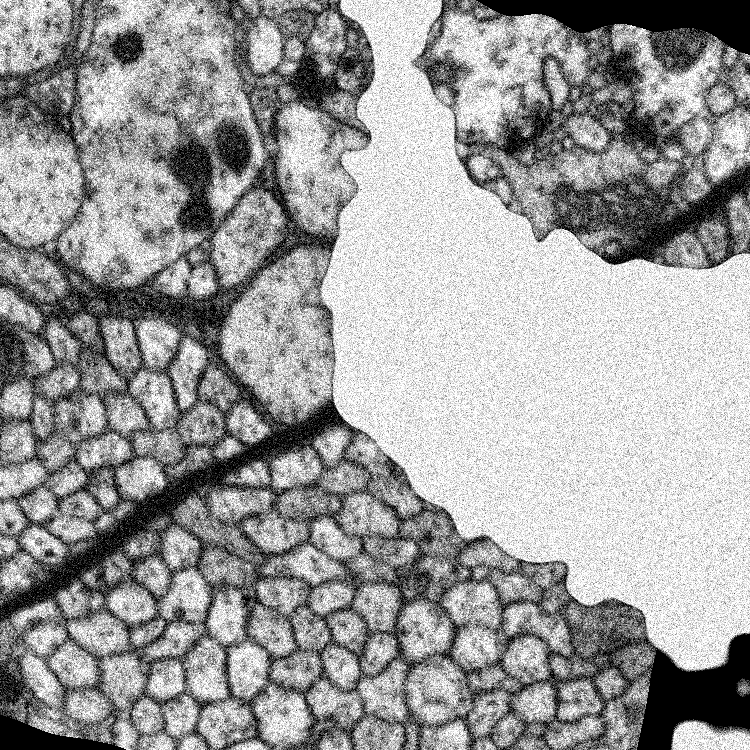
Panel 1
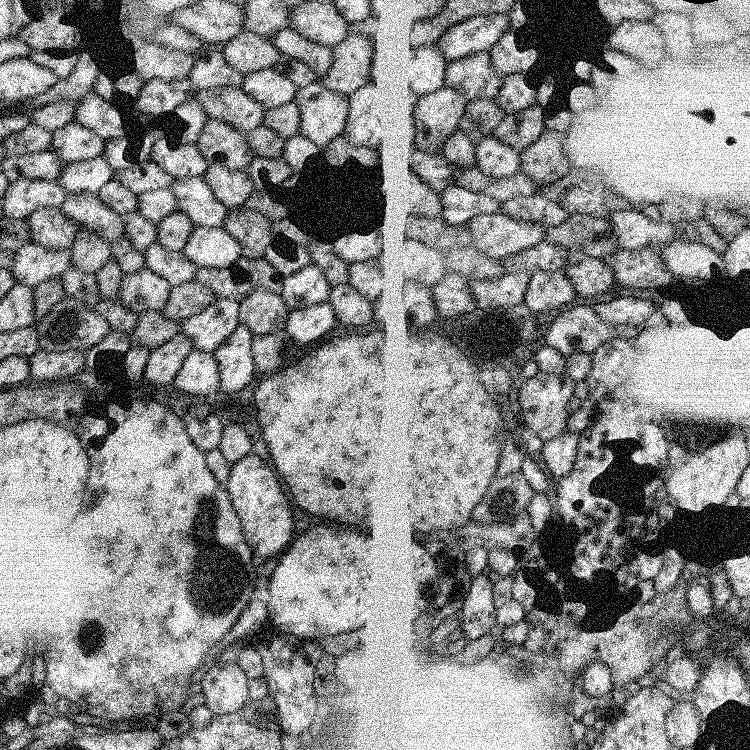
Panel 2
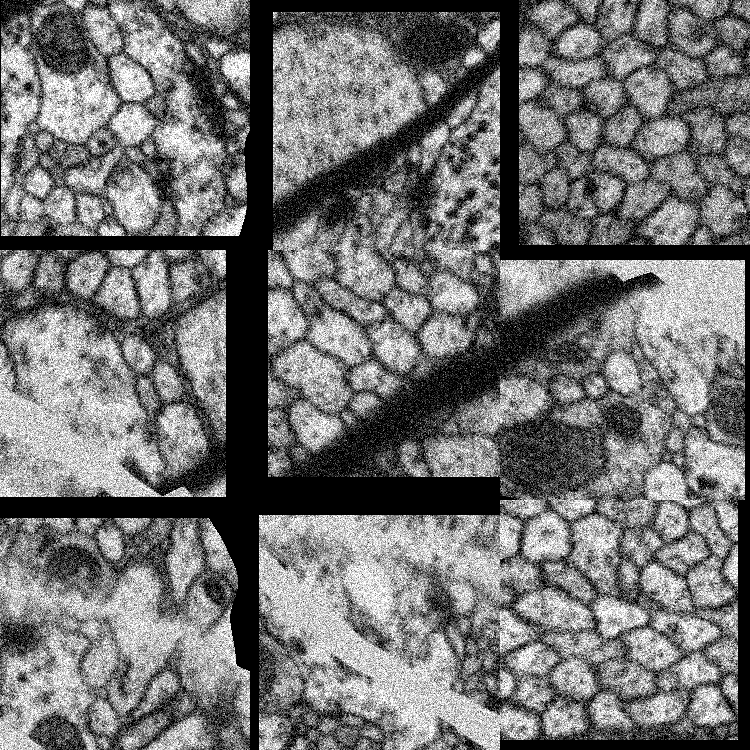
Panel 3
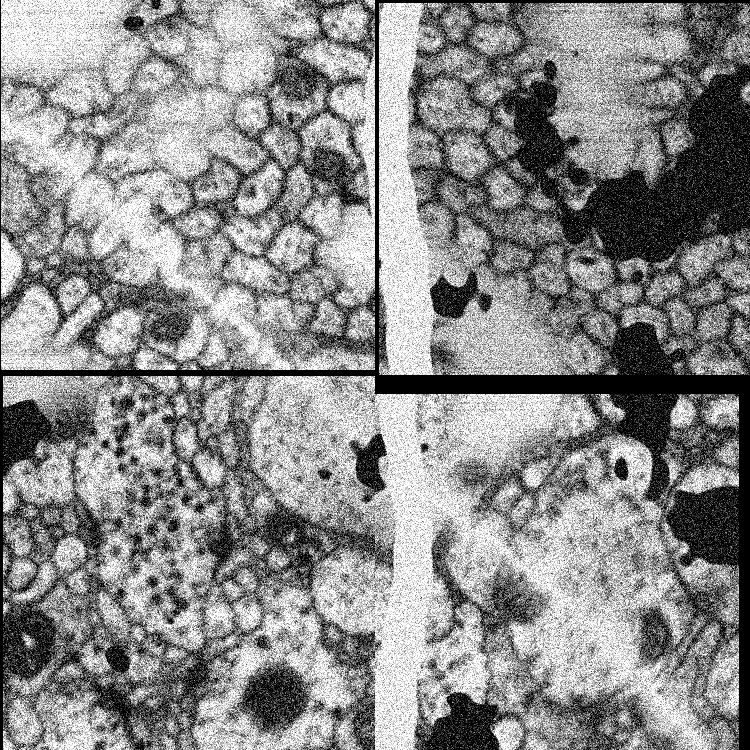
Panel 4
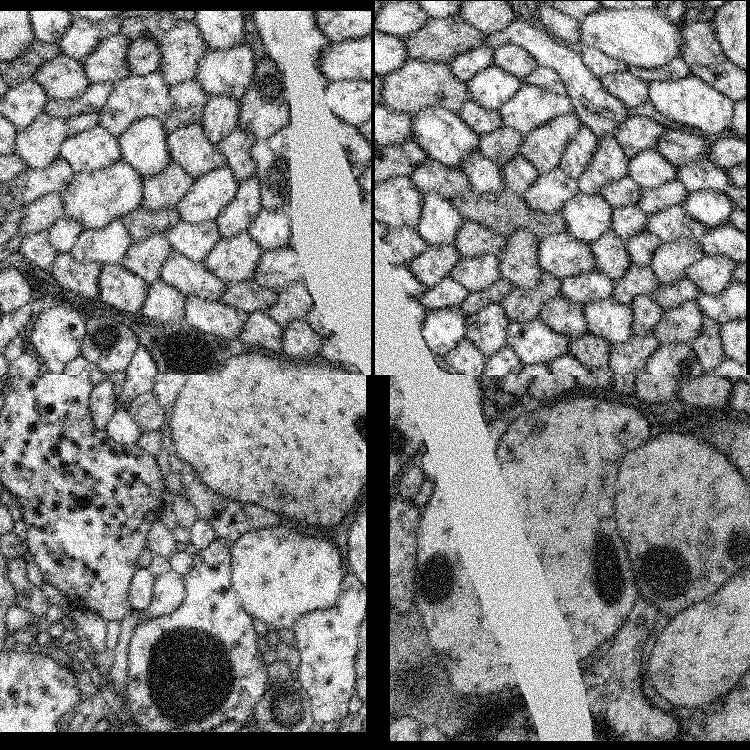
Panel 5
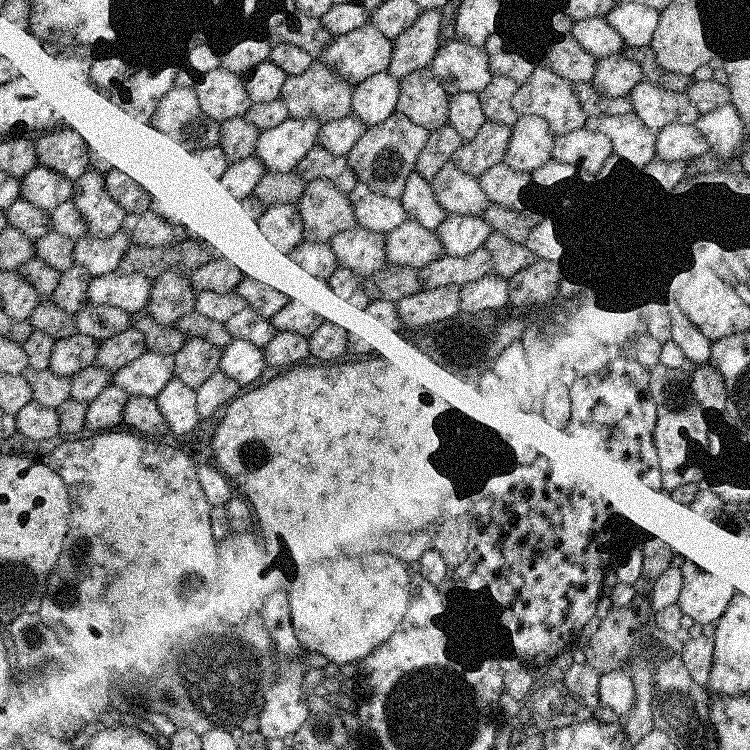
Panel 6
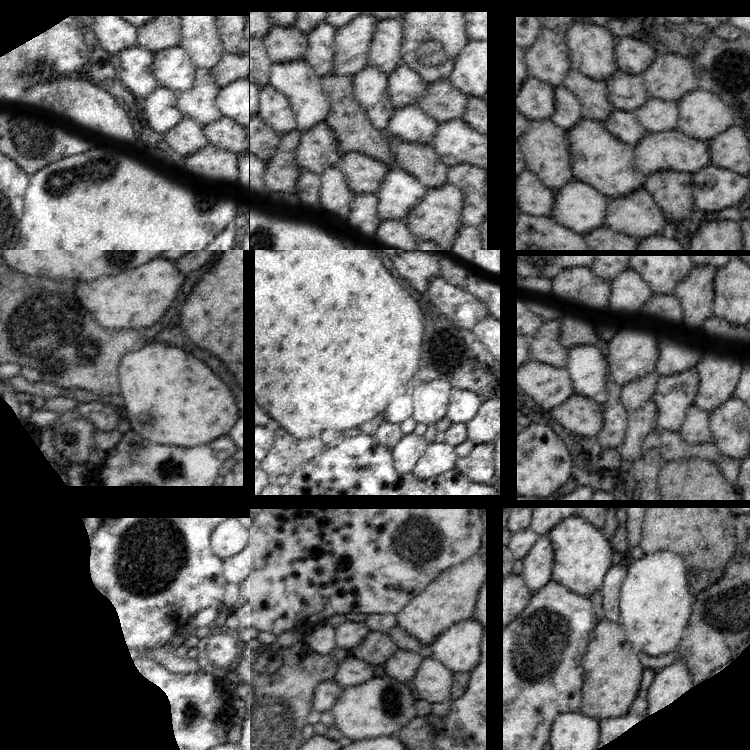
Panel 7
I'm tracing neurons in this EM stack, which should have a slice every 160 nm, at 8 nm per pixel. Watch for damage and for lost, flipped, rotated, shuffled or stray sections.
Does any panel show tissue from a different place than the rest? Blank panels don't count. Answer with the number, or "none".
none

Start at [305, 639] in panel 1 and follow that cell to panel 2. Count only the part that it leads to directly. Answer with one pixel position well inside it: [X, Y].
[482, 116]

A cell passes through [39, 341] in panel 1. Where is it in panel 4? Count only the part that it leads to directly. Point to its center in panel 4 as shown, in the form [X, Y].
[717, 362]

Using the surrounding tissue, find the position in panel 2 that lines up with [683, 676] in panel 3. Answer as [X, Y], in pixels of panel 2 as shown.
[509, 268]

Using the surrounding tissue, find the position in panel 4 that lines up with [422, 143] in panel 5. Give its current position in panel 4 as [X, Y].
[463, 176]

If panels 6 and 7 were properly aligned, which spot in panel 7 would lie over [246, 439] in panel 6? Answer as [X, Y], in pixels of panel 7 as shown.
[272, 234]

